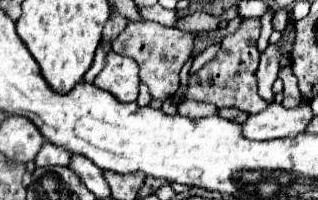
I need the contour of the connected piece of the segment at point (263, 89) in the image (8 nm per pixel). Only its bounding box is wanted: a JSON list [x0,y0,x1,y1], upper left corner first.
[257,44,279,102]

